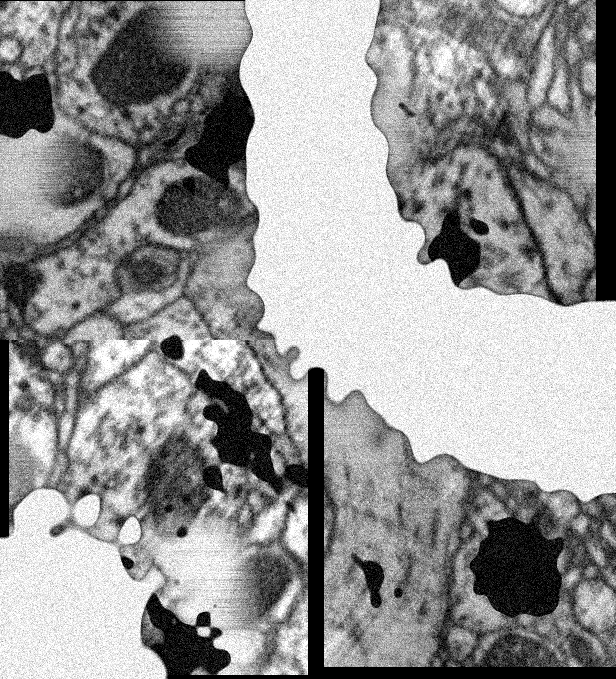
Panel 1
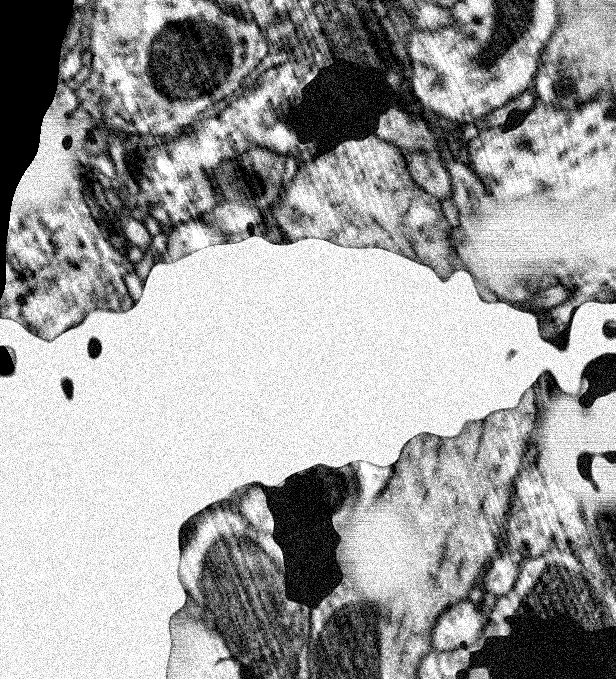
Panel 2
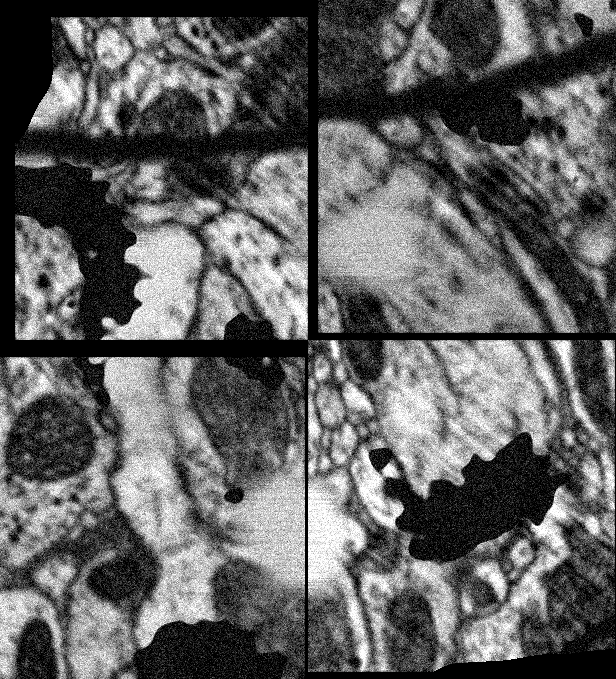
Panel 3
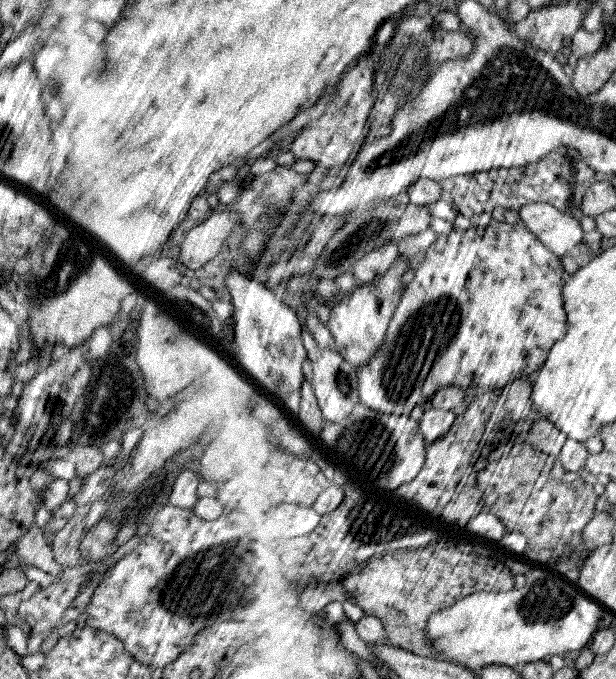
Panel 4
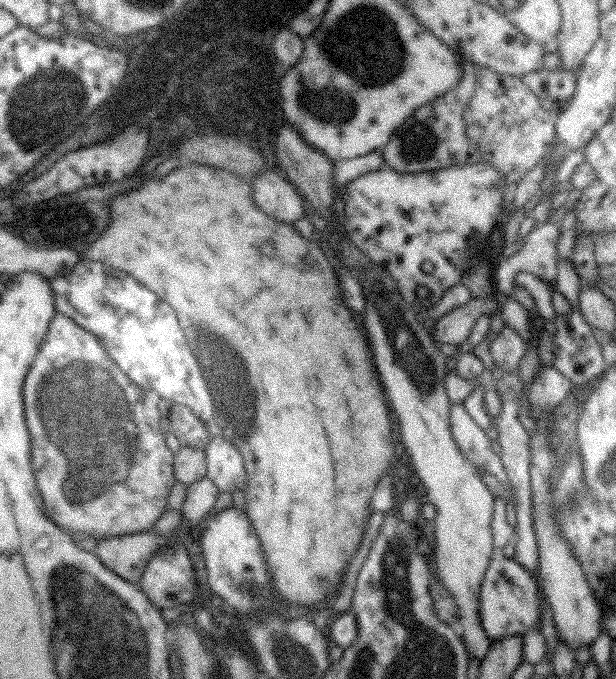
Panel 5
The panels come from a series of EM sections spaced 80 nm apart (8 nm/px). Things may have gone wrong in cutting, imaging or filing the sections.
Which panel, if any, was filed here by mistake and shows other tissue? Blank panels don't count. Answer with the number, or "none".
4

